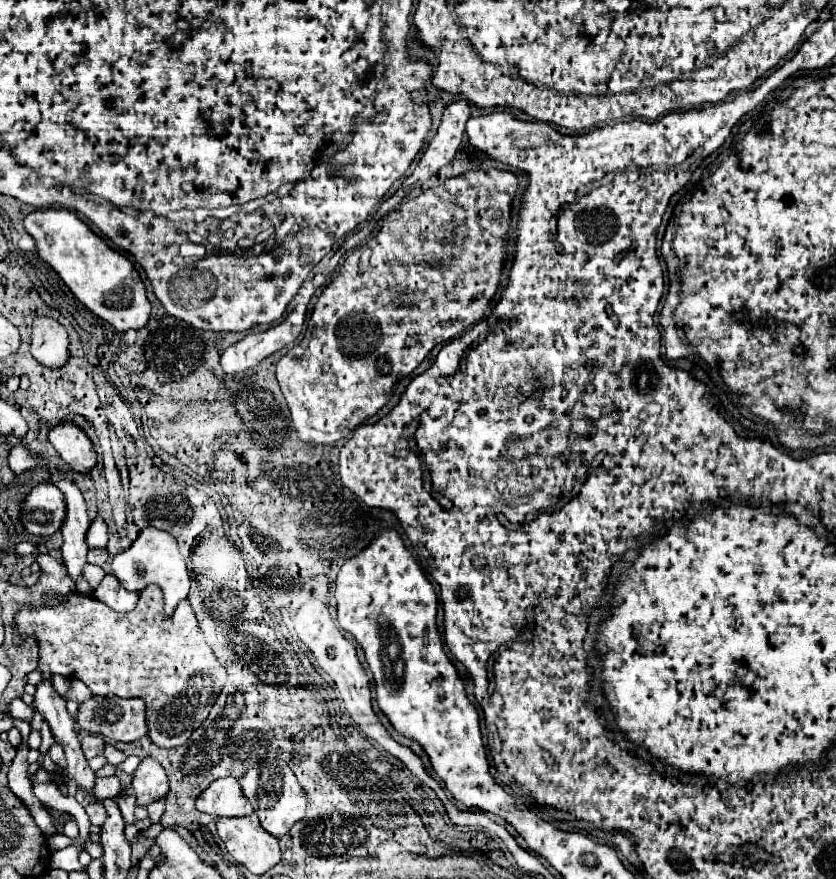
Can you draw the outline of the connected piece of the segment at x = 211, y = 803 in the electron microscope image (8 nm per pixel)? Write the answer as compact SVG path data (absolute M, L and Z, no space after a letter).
M219 778L197 798L197 810L211 816L249 816L253 806L241 792L241 786L235 778Z

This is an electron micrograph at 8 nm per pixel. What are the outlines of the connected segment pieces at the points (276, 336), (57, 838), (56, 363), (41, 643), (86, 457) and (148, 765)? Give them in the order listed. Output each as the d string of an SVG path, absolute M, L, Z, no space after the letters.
M295 308L291 312L291 320L275 324L263 332L247 334L243 340L229 346L221 354L223 372L227 372L227 374L245 372L253 366L257 366L263 358L267 358L273 352L279 352L287 344L295 342L303 330L305 312L307 312L307 308Z
M55 832L55 834L47 836L47 844L51 846L51 850L61 850L61 848L65 848L65 846L69 846L69 844L75 844L75 840L69 840L65 834Z
M35 318L31 334L31 354L39 364L51 370L65 366L69 360L67 330L51 318Z
M147 586L145 590L141 590L139 594L139 602L135 606L133 612L115 612L111 610L107 604L99 602L99 600L89 600L89 596L85 594L79 594L79 592L71 592L69 596L63 596L61 598L61 604L57 606L47 606L43 604L41 608L23 608L17 612L15 616L15 626L17 626L17 634L27 640L27 638L35 638L37 640L37 646L39 646L39 670L45 674L61 674L61 676L67 676L67 678L79 678L83 680L93 694L99 694L99 696L109 696L109 694L115 694L115 696L123 696L123 698L141 698L145 702L145 708L147 708L147 728L149 728L149 738L153 740L153 744L157 744L159 748L175 748L175 746L183 746L183 742L187 742L187 738L199 730L199 726L203 726L203 722L207 722L207 714L211 714L211 706L215 706L215 698L219 698L219 690L223 690L223 666L219 666L219 658L215 654L211 654L203 634L201 634L201 628L197 624L197 618L193 616L193 610L191 610L191 604L189 600L183 600L171 618L167 618L163 614L163 592L159 590L159 586Z
M67 422L51 428L49 442L71 470L79 474L89 474L97 466L97 454L93 452L91 440L75 424Z
M143 758L141 766L133 774L131 788L137 796L139 806L149 806L151 802L165 798L169 792L169 780L163 766L153 758Z

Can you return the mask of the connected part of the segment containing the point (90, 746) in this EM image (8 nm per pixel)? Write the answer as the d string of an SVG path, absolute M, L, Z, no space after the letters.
M83 736L81 738L81 748L83 748L83 754L87 760L99 756L103 752L103 740L99 736Z

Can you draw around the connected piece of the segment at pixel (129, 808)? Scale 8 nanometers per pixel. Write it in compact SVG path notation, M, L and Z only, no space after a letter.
M121 792L121 794L117 794L117 804L119 804L119 810L121 810L125 822L127 824L135 822L135 814L133 814L133 810L135 810L135 796L131 792Z

